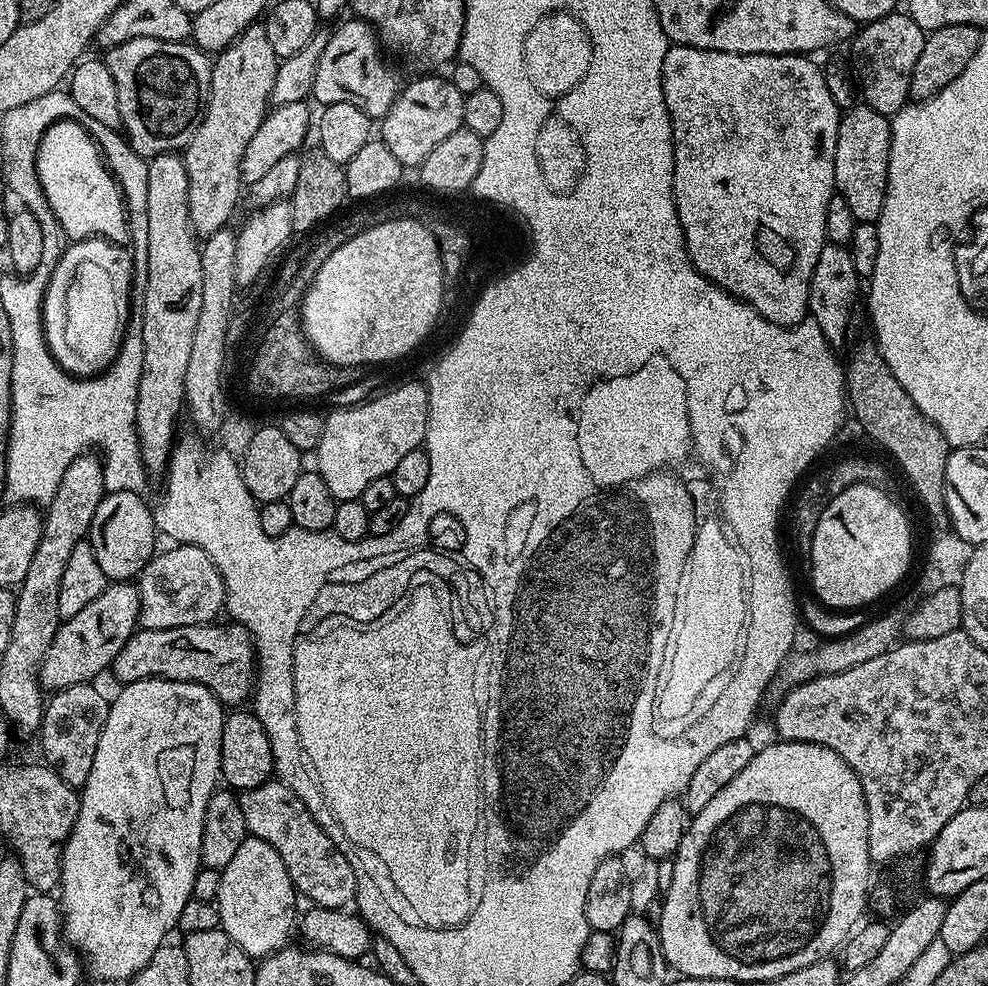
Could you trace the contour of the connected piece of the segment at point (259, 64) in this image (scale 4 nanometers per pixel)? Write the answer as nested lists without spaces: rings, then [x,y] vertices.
[[[260,22],[251,24],[234,43],[222,49],[212,60],[211,92],[208,95],[206,114],[194,138],[182,152],[187,181],[190,182],[188,205],[190,206],[191,224],[193,231],[199,237],[209,236],[229,225],[228,220],[236,208],[239,196],[240,199],[242,196],[241,160],[248,142],[252,140],[254,132],[260,128],[260,124],[268,113],[274,78],[278,74],[280,62],[281,57],[274,54],[274,50],[270,47],[270,38],[266,38],[266,30]]]

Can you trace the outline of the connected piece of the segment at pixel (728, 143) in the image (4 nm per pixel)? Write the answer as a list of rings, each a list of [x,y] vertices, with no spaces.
[[[681,44],[669,47],[666,58],[664,59],[664,97],[666,98],[668,113],[672,119],[672,149],[674,150],[672,193],[676,199],[676,213],[678,214],[680,225],[684,231],[684,241],[688,247],[692,265],[694,265],[710,282],[714,282],[722,290],[726,290],[729,294],[736,297],[737,300],[743,300],[744,303],[750,305],[751,308],[758,310],[758,314],[762,314],[762,318],[766,318],[778,326],[786,326],[787,328],[794,326],[798,322],[802,322],[809,315],[808,291],[810,290],[810,278],[814,274],[814,266],[818,262],[818,254],[822,254],[822,250],[828,238],[826,234],[826,206],[830,206],[830,198],[836,192],[834,158],[836,157],[838,126],[840,125],[842,110],[836,105],[834,98],[830,98],[830,90],[826,90],[826,78],[824,77],[823,67],[821,67],[819,63],[816,65],[812,60],[815,59],[809,58],[804,54],[785,54],[782,56],[771,56],[770,54],[734,54],[733,52],[691,48],[690,46],[682,46]]]

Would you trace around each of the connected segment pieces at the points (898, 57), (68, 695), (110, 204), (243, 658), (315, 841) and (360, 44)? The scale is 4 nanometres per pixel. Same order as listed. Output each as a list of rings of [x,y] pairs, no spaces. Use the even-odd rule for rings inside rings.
[[[907,11],[891,12],[886,18],[863,25],[850,41],[851,63],[858,77],[858,88],[867,107],[878,110],[878,114],[893,117],[900,113],[910,100],[910,78],[914,66],[922,55],[926,33],[910,18]]]
[[[93,683],[75,684],[53,693],[45,705],[41,724],[43,759],[63,781],[75,788],[82,788],[93,769],[98,738],[109,714],[109,699]]]
[[[57,120],[44,132],[36,151],[36,169],[48,205],[72,242],[105,239],[125,245],[131,239],[126,205],[117,179],[107,168],[91,133],[72,120]]]
[[[210,623],[178,626],[170,630],[140,628],[122,646],[110,669],[121,685],[139,680],[181,680],[206,686],[225,706],[240,706],[254,692],[258,675],[256,648],[242,624]]]
[[[273,778],[262,786],[243,789],[239,797],[249,836],[262,838],[262,842],[278,850],[278,858],[286,862],[286,870],[297,893],[303,899],[305,896],[313,900],[310,902],[318,908],[347,909],[358,888],[352,861],[330,842],[326,830],[318,826],[296,791]]]
[[[351,18],[335,33],[329,35],[326,46],[316,63],[314,70],[314,86],[311,99],[317,100],[320,106],[337,104],[338,102],[350,102],[350,106],[358,106],[369,118],[382,118],[390,110],[402,87],[401,81],[396,81],[396,72],[388,65],[389,57],[382,47],[377,33],[371,24],[359,19]]]

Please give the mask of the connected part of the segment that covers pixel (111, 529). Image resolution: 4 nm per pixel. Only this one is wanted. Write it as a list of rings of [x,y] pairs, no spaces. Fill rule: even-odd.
[[[108,492],[98,510],[94,510],[94,522],[86,539],[94,550],[94,558],[98,558],[98,566],[102,566],[102,574],[109,581],[128,582],[139,577],[158,551],[156,518],[142,497],[140,492]]]

